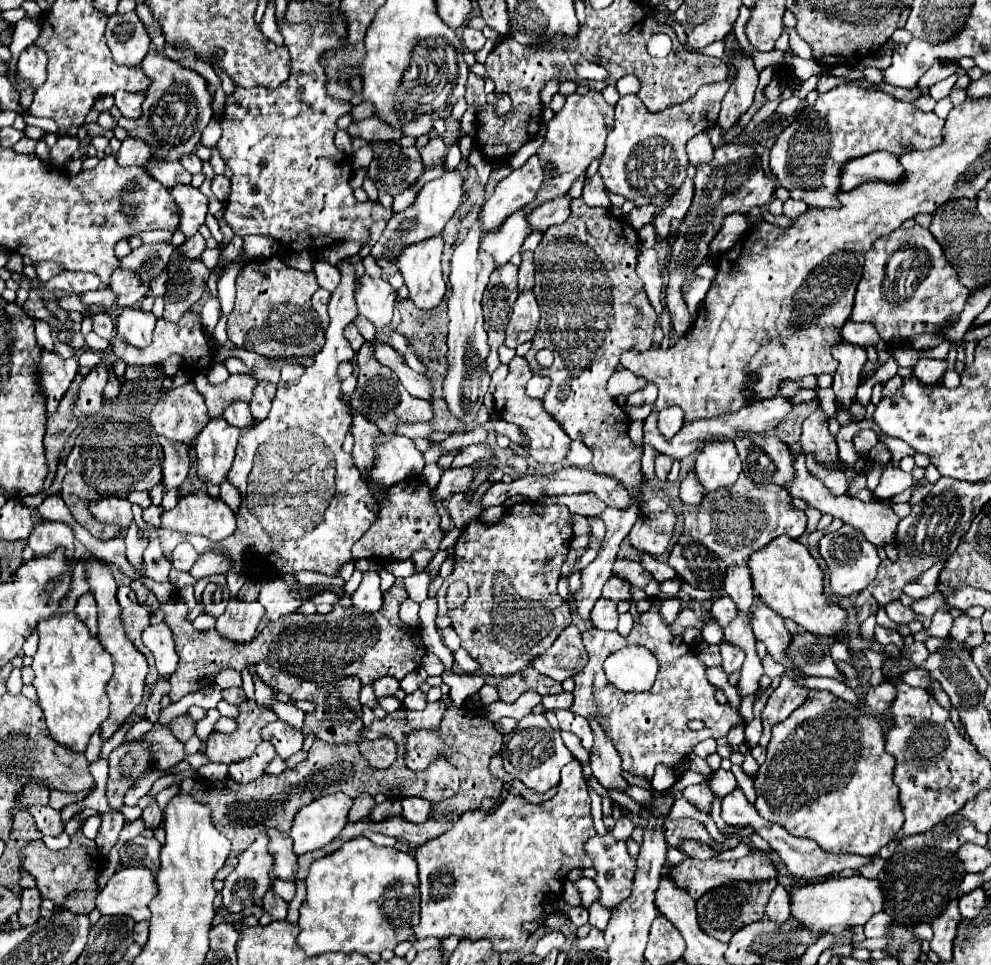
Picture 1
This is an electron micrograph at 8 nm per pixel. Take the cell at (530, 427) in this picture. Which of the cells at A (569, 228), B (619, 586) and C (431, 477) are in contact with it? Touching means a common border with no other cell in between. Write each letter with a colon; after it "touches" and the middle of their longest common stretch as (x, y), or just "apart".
A: touches (555, 420)
B: apart
C: apart

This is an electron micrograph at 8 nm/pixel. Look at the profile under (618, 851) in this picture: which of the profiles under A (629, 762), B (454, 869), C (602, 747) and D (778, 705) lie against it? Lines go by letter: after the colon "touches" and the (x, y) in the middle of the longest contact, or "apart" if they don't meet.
A: apart
B: touches (585, 851)
C: apart
D: apart

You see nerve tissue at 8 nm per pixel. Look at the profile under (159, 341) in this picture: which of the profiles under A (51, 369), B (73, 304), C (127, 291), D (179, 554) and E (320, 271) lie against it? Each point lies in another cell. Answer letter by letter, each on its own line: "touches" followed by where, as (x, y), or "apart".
A: apart
B: apart
C: apart
D: apart
E: apart

